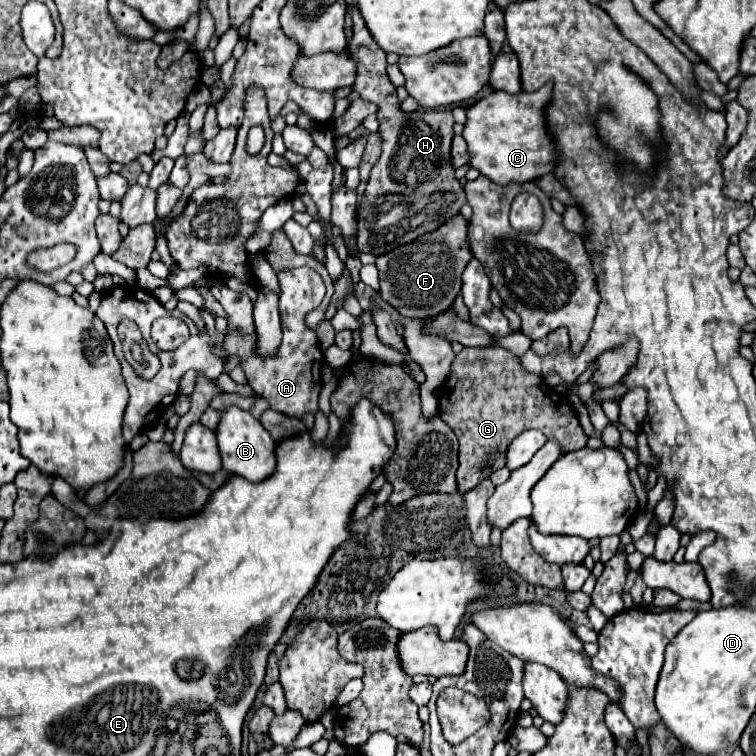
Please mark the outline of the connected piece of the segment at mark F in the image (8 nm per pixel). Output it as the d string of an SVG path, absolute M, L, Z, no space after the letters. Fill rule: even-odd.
M459 214L447 224L439 226L435 232L427 232L413 240L411 244L399 246L389 254L377 258L379 278L381 278L381 298L391 304L401 316L409 318L435 318L437 314L451 308L455 296L461 290L463 268L473 258L467 244L467 220Z

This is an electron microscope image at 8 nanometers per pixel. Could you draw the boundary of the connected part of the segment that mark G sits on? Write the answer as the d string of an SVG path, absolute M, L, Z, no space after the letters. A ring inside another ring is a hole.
M501 346L463 348L455 356L451 376L439 388L437 400L441 420L459 438L459 494L469 492L497 468L503 468L507 464L505 452L509 442L523 430L541 430L549 440L557 440L563 452L581 450L587 444L587 434L583 432L567 394L555 392L545 378L523 372L521 358Z

